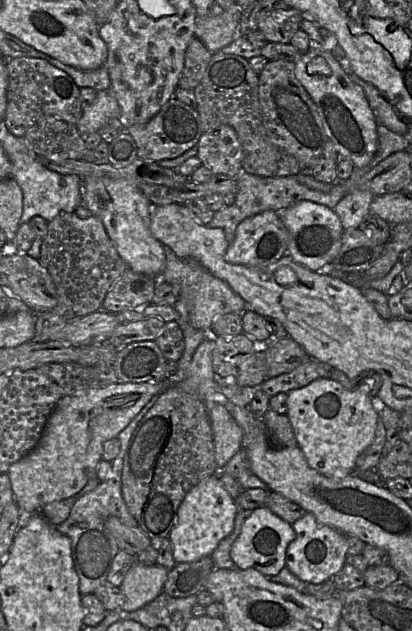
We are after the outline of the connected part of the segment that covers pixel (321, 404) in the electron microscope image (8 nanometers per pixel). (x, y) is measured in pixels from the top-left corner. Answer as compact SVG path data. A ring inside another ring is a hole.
M368 376L365 383L347 389L332 379L321 378L309 385L287 393L287 412L297 446L302 450L309 466L319 474L331 479L343 479L354 474L357 458L373 442L379 421L379 413L373 406L373 398L379 388L379 377Z

